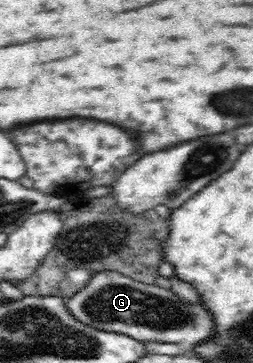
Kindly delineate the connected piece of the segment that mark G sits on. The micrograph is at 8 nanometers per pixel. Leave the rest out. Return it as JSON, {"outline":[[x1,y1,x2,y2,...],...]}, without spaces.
{"outline":[[116,271,93,274,83,290,70,297,66,305,80,322,88,326,123,334,142,342,155,340,189,347,214,334,212,318,200,302,180,302,171,290,132,280]]}

